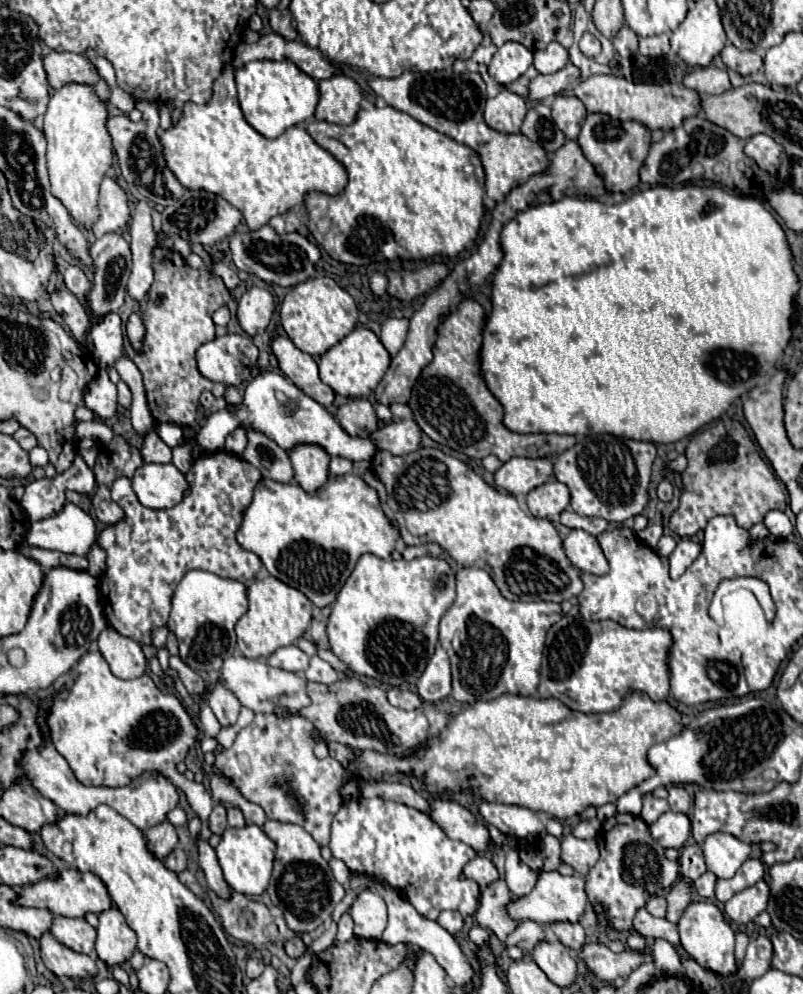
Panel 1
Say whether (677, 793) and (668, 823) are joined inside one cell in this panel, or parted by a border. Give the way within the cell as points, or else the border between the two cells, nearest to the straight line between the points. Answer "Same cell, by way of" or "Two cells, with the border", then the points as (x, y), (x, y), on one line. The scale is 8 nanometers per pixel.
Two cells, with the border (671, 810), (678, 813), (690, 814)

